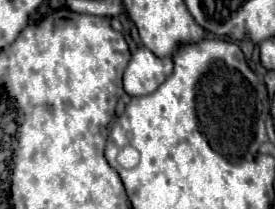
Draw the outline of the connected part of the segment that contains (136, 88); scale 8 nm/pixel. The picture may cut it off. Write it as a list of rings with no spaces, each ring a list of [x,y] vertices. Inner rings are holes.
[[[138,47],[124,69],[124,91],[130,97],[152,93],[170,73],[172,57],[156,57],[150,49]]]

